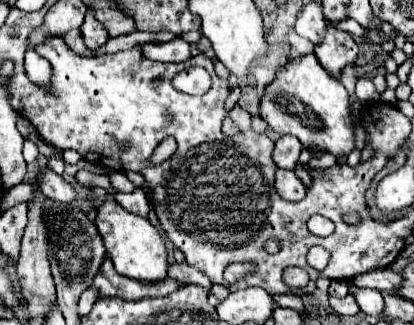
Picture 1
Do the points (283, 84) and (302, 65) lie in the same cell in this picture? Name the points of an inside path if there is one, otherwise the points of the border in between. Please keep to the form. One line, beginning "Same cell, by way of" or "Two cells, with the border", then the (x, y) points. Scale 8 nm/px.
Same cell, by way of (286, 87)

